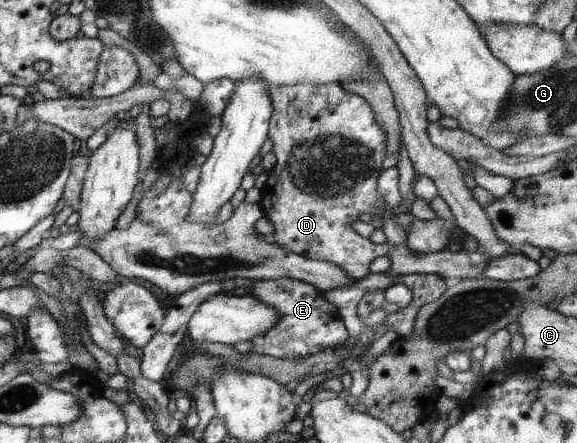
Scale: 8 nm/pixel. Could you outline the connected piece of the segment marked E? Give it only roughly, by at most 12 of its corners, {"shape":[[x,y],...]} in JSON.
{"shape":[[288,277],[249,295],[279,313],[248,340],[255,354],[296,359],[349,338],[321,290]]}

